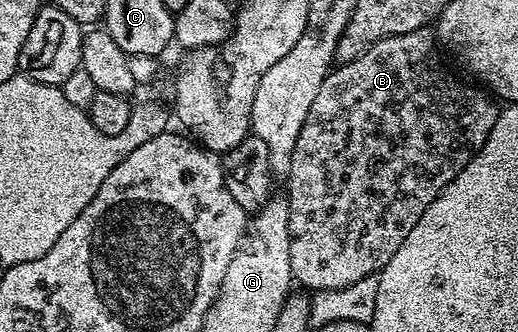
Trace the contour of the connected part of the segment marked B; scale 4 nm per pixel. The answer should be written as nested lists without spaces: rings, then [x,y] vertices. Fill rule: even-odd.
[[[432,27],[383,38],[359,58],[334,67],[319,86],[287,173],[289,257],[293,279],[302,289],[343,290],[359,278],[380,273],[427,206],[487,142],[499,111],[494,97],[456,80],[445,69],[437,44]]]

